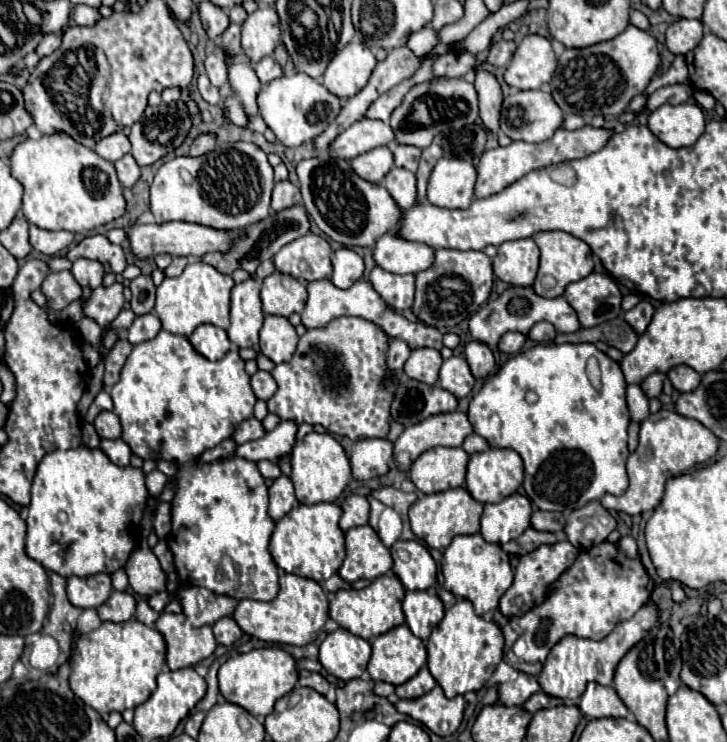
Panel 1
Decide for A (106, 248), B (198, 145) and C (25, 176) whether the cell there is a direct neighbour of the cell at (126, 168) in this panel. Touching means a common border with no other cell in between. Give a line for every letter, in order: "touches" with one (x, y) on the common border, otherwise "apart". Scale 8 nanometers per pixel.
A: apart
B: apart
C: touches (116, 175)

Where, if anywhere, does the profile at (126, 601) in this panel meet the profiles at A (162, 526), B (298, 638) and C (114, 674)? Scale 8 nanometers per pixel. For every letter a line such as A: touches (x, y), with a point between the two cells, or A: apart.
A: apart
B: apart
C: touches (117, 622)

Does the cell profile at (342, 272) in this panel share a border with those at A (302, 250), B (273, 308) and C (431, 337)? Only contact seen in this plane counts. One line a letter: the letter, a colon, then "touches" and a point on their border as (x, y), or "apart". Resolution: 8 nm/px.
A: touches (331, 264)
B: apart
C: touches (343, 288)

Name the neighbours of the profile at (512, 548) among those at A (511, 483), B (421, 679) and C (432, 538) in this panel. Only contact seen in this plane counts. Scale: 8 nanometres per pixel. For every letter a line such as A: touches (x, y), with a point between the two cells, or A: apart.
A: apart
B: apart
C: apart

